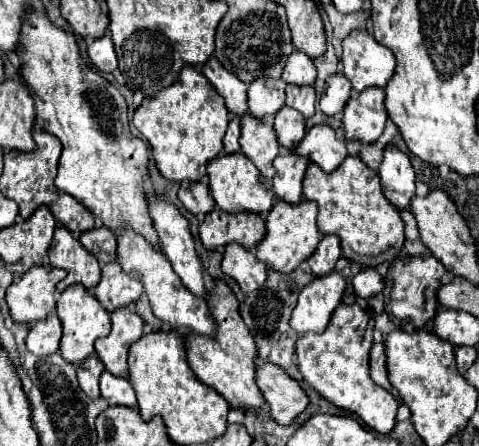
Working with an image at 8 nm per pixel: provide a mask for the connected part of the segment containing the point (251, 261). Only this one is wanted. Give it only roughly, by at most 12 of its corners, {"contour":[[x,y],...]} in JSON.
{"contour":[[237,243],[225,247],[221,271],[245,293],[267,279],[267,263]]}

